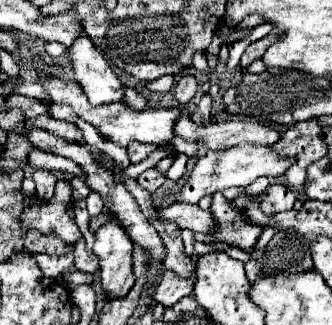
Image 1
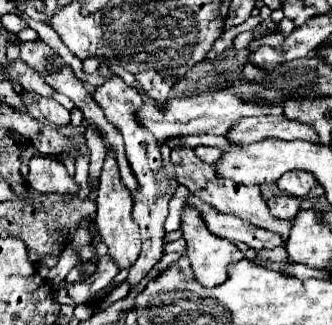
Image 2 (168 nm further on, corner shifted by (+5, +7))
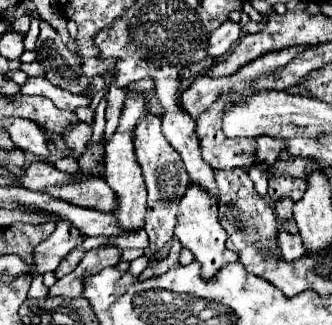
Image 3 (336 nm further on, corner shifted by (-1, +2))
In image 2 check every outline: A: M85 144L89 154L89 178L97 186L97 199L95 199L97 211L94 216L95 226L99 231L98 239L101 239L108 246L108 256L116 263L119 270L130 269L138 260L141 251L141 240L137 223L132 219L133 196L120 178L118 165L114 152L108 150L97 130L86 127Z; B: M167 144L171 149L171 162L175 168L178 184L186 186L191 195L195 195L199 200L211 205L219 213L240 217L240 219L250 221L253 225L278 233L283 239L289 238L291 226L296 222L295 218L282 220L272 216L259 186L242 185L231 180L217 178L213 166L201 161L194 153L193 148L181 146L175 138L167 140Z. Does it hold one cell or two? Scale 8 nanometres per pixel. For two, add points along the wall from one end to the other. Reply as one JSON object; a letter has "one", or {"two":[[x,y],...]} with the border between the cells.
{"A":{"two":[[108,150],[102,161],[98,184]]},"B":"one"}

